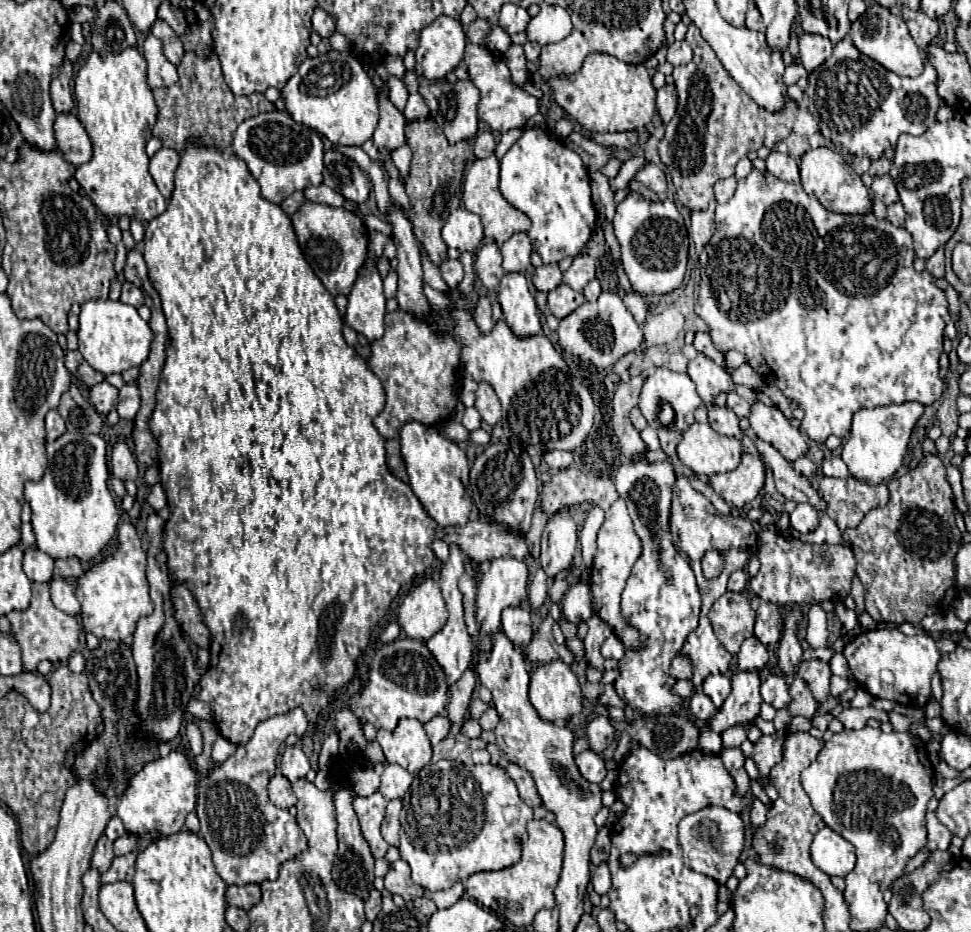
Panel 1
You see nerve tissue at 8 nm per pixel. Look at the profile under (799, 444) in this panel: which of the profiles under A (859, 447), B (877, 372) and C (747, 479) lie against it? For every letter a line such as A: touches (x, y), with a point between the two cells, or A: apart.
A: apart
B: touches (804, 434)
C: apart

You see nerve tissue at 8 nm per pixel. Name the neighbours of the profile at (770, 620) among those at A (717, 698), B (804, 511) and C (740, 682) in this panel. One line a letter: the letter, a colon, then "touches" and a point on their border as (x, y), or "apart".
A: apart
B: apart
C: apart

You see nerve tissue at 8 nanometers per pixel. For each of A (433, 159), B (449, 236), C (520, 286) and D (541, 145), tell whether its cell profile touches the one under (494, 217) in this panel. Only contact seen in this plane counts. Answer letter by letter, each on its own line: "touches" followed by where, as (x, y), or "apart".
A: touches (463, 181)
B: touches (478, 215)
C: apart
D: touches (511, 203)

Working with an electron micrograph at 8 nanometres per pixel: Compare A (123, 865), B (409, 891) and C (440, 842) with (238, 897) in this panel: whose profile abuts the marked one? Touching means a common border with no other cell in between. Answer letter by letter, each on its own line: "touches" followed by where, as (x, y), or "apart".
A: apart
B: apart
C: apart

